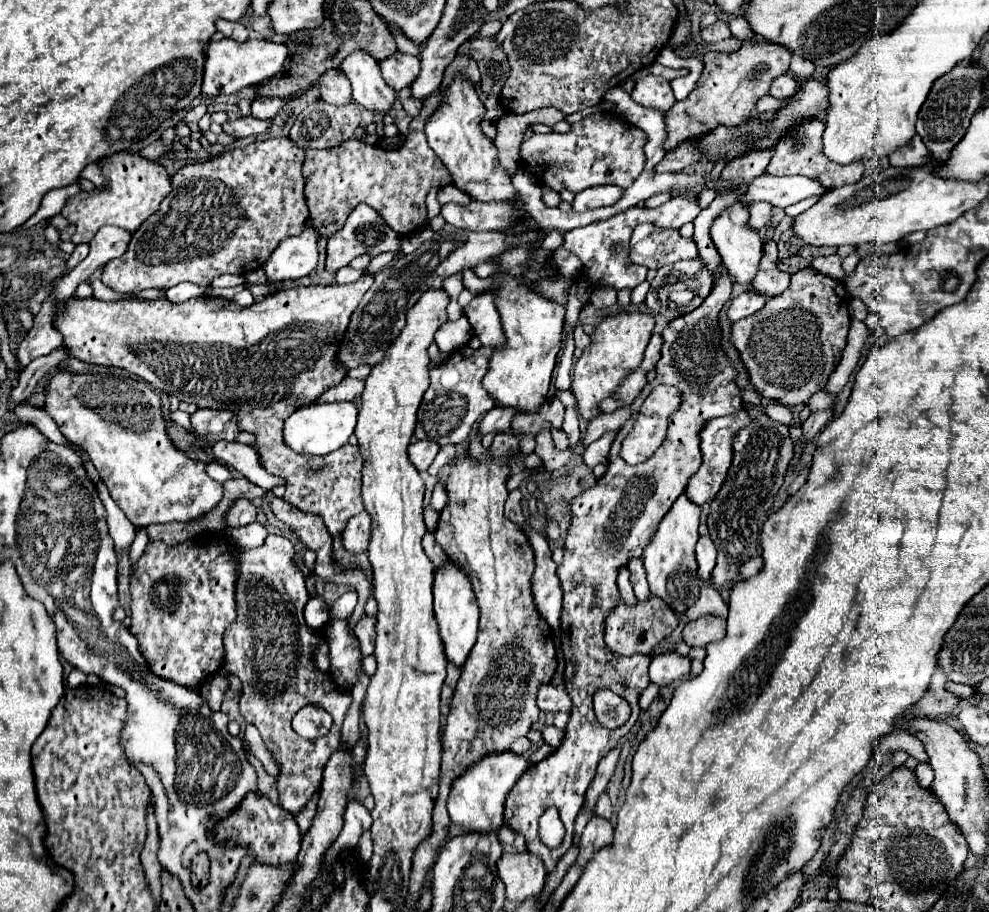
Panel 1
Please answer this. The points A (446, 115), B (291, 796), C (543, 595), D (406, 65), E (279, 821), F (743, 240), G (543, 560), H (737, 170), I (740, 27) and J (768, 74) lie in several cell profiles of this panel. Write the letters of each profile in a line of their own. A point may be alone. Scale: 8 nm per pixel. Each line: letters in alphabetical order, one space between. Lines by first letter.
A
B
C G
D
E
F
H
I
J

